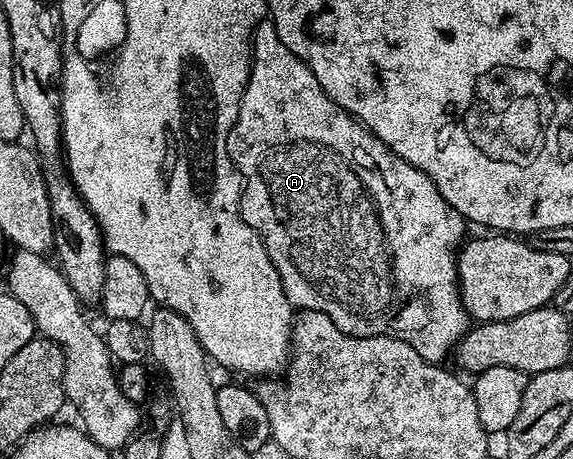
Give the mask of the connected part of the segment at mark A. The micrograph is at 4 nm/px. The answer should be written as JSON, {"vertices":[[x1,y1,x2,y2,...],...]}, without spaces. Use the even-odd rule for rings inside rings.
{"vertices":[[266,18,258,24,251,41,251,63,249,65,249,81,243,90,243,102,239,110,239,118,235,126,231,126,231,134,227,138,227,150,233,164,240,172,243,181,241,189,241,219,247,222,256,232,261,234,263,246,267,246,267,254,275,266,281,279,283,290,287,294,294,309,306,312,322,312,343,330,343,334,352,336,393,336,397,340,407,342,423,358,432,364,441,364,450,359,461,337,471,327,471,317,461,301,461,288,457,285,457,253,466,239,467,221,452,208,439,194,435,182,423,174,415,166,411,166,399,154,389,149,381,139,370,132,361,121,356,120,346,108,339,106,319,86,319,78,311,74,311,70,279,38,272,19]]}

